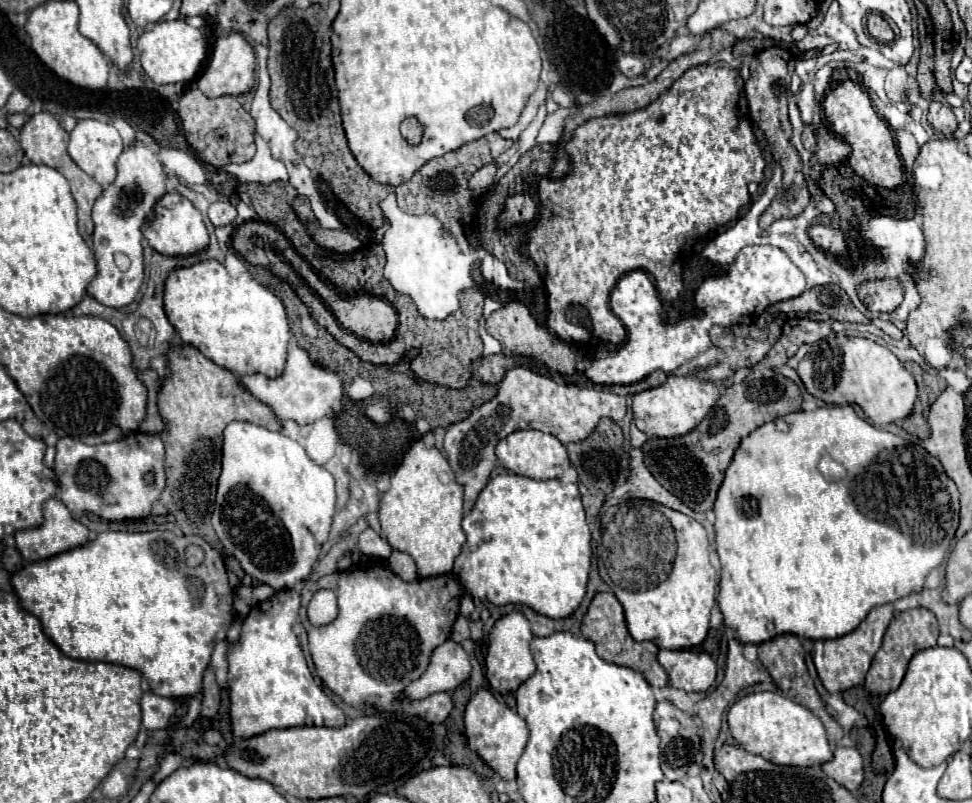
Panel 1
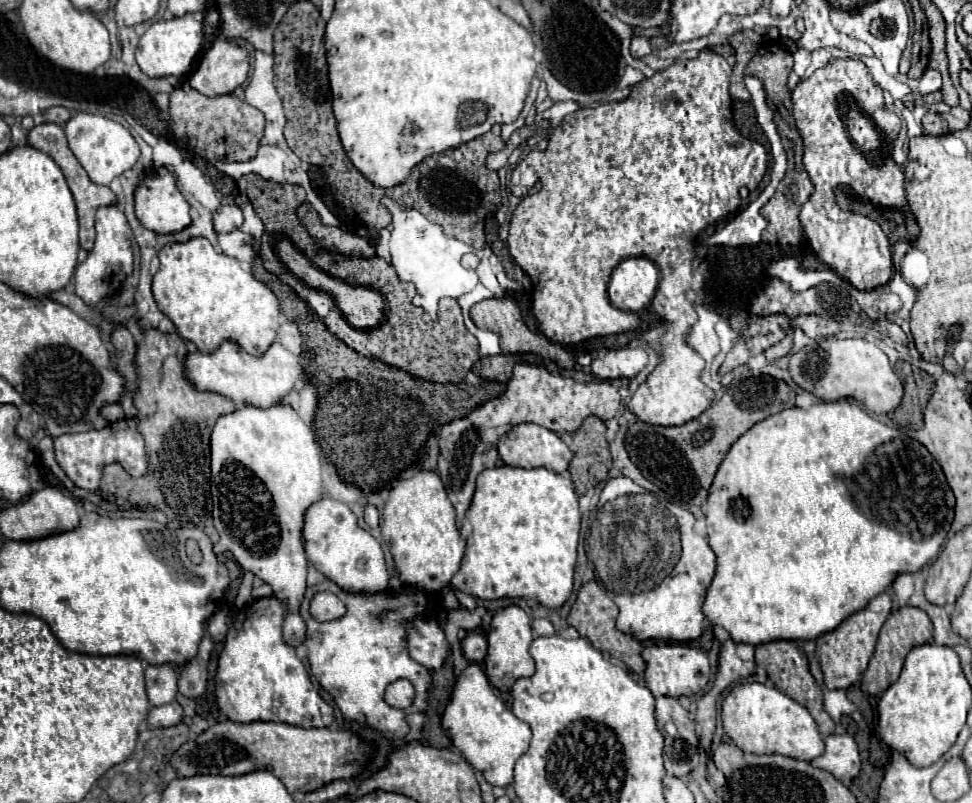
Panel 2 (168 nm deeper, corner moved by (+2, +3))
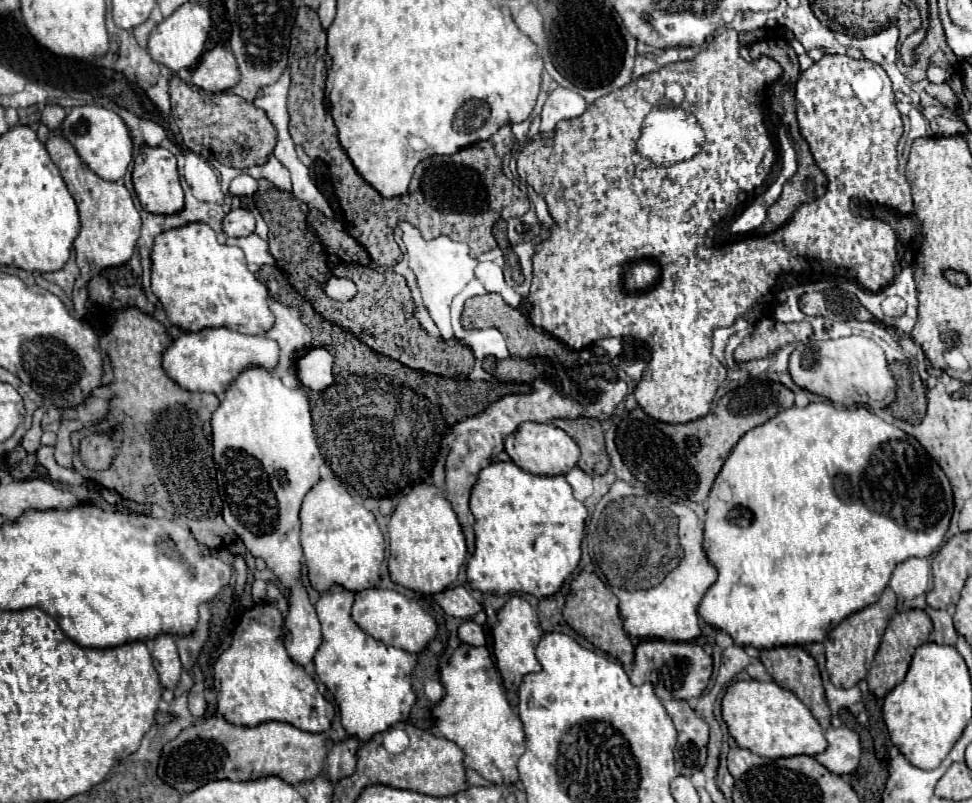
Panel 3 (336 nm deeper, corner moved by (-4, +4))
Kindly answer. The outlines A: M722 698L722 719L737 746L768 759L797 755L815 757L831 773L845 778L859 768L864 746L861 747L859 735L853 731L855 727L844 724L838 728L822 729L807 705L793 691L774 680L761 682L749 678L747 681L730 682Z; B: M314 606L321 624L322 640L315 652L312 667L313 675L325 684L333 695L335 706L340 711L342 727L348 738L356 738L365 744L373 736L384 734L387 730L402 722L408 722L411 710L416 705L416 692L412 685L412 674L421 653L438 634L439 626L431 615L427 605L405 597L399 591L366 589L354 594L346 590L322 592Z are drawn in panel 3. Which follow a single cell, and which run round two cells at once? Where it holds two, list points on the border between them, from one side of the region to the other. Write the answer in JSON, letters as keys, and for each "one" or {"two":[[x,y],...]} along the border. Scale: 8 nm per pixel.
{"A":{"two":[[824,730],[823,733],[827,745],[814,756]]},"B":{"two":[[354,594],[350,615],[366,632],[387,644],[402,648],[417,656]]}}

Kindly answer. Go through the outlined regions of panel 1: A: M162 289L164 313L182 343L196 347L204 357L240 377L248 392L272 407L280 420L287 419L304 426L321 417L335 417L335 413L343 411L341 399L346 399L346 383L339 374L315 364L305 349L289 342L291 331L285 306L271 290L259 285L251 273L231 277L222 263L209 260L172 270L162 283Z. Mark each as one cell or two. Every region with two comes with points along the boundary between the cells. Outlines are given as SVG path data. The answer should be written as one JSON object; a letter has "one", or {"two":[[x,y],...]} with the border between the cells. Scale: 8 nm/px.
{"A":{"two":[[292,344],[287,349],[286,362],[278,376],[270,377],[257,372],[240,377]]}}

